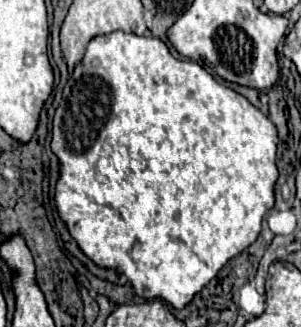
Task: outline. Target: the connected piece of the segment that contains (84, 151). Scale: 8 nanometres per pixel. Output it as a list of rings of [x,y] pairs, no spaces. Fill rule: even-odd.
[[[122,30],[102,34],[90,40],[84,58],[74,68],[74,86],[68,88],[62,106],[58,106],[54,116],[52,132],[52,152],[60,160],[60,180],[56,184],[56,208],[64,224],[68,226],[72,238],[78,242],[80,250],[92,258],[98,266],[114,268],[126,274],[134,290],[142,298],[160,298],[172,308],[184,308],[194,294],[198,294],[218,270],[242,250],[246,250],[260,234],[262,220],[274,206],[274,184],[278,178],[276,168],[276,148],[278,136],[276,126],[266,114],[252,106],[242,94],[214,80],[214,76],[200,64],[192,60],[174,58],[164,40],[154,36],[138,36]]]

